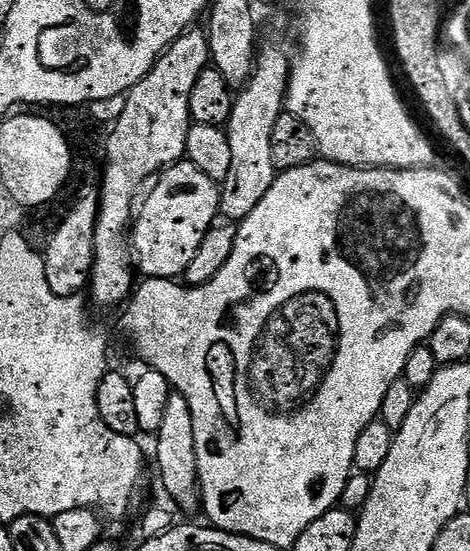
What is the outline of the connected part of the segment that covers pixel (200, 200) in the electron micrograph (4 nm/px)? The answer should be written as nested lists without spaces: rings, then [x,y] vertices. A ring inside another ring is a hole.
[[[186,162],[172,164],[154,184],[155,189],[146,193],[147,201],[145,196],[134,217],[129,232],[129,252],[140,277],[152,280],[179,278],[189,262],[193,262],[193,254],[197,254],[207,231],[216,223],[220,189],[216,181],[205,178],[197,166]]]

